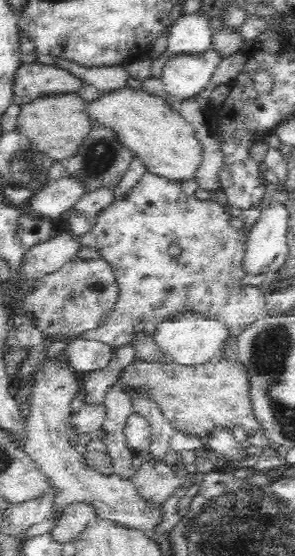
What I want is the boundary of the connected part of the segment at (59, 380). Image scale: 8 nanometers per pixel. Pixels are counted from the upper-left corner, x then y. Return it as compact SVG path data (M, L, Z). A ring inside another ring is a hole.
M53 358L41 364L35 374L35 385L30 395L31 413L27 424L27 443L25 453L35 463L37 469L47 477L50 485L57 487L57 499L49 518L59 518L62 509L73 500L87 500L95 504L96 517L115 520L123 527L139 531L157 531L165 519L163 504L153 503L143 498L137 491L132 478L117 474L105 475L88 468L81 454L73 447L71 430L66 426L69 419L69 403L76 393L76 380L73 373ZM60 510L59 512L57 512Z

